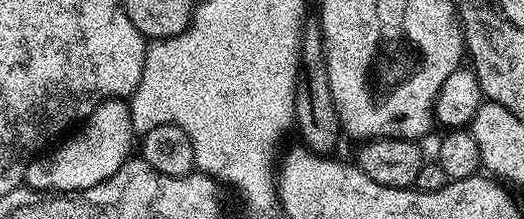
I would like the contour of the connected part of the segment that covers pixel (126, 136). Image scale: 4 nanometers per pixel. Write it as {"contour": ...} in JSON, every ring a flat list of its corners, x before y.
{"contour":[[107,98,106,101,99,102,73,133,63,137,49,152,39,153,26,165,25,185,29,189,43,192,92,188,108,180,116,168,125,164,126,159,131,157,133,150,130,149,133,146,135,149,136,135,129,105,120,98]]}

